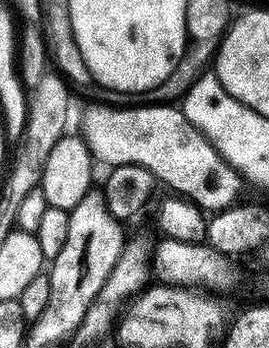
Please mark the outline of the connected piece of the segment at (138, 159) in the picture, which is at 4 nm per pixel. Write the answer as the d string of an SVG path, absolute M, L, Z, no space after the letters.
M143 103L137 109L115 109L112 105L92 105L84 113L80 125L84 128L82 138L93 156L105 160L114 166L137 165L146 167L150 175L154 175L161 186L164 185L173 194L185 198L204 211L231 209L241 199L240 172L230 165L209 141L186 119L183 108L175 104Z

